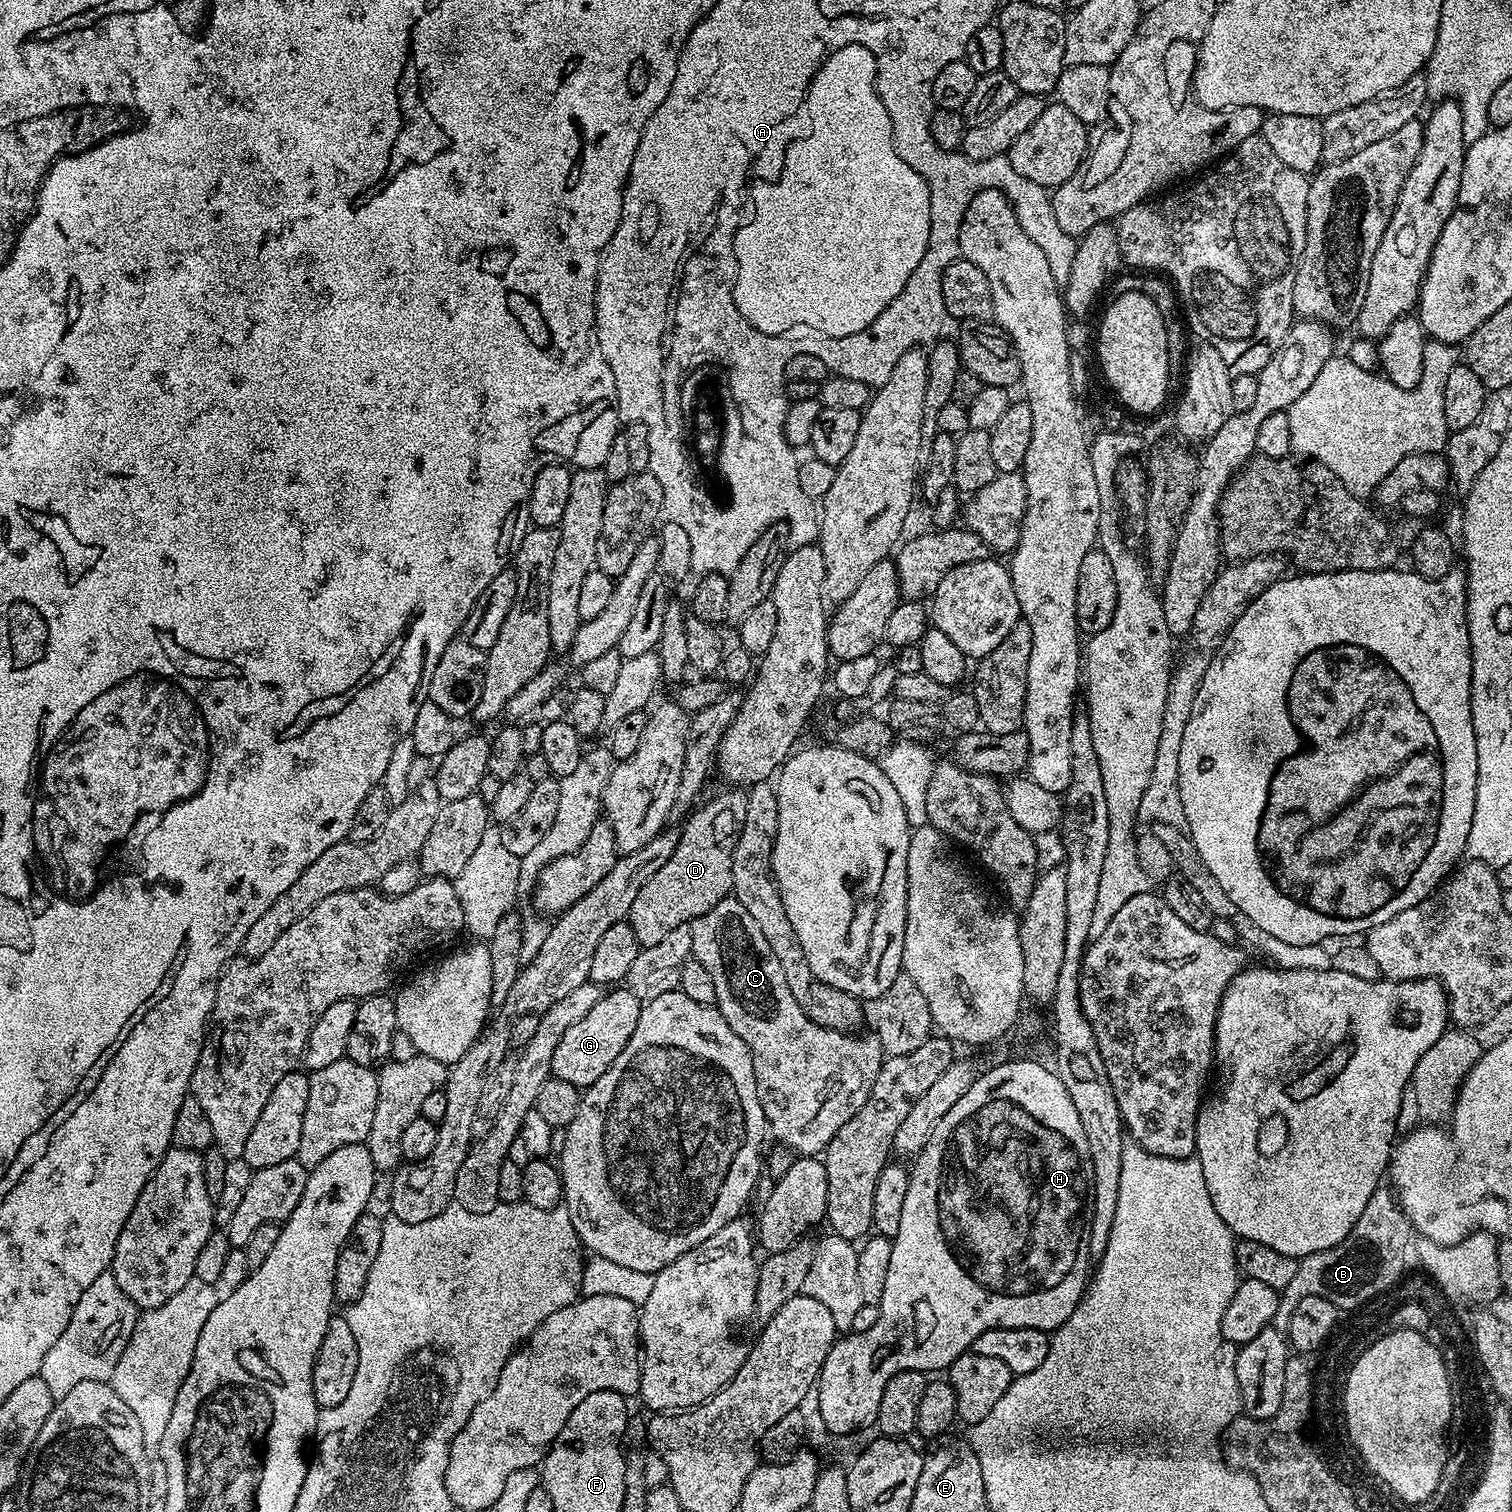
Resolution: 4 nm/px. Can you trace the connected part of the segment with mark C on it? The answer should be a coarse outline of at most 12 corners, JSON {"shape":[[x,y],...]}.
{"shape":[[746,906],[692,921],[734,1034],[772,1048],[771,1135],[823,1153],[884,1047],[811,1020]]}

